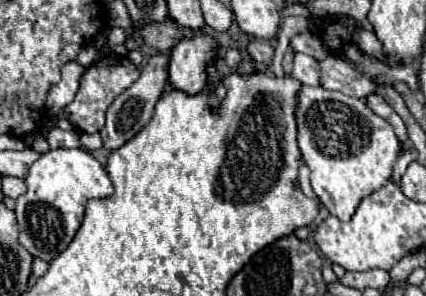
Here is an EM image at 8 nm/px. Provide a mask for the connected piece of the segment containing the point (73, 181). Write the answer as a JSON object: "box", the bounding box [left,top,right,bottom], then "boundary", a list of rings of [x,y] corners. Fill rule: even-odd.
{"box":[16,149,112,261],"boundary":[[[52,149],[44,153],[24,179],[28,191],[16,199],[16,219],[20,227],[20,243],[44,261],[60,255],[76,235],[86,203],[90,199],[106,199],[112,195],[112,183],[106,169],[84,149]]]}

